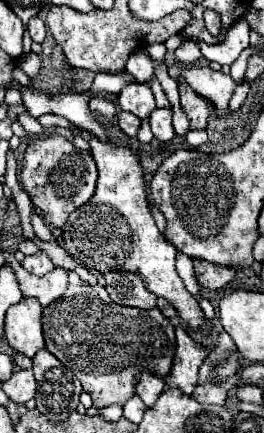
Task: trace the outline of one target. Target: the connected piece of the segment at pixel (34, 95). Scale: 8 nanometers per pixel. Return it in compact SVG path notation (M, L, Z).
M21 87L21 99L29 115L39 117L43 113L53 113L65 117L75 127L89 131L93 137L101 141L109 141L107 131L101 123L97 123L89 111L89 95L87 93L43 93L35 87Z

